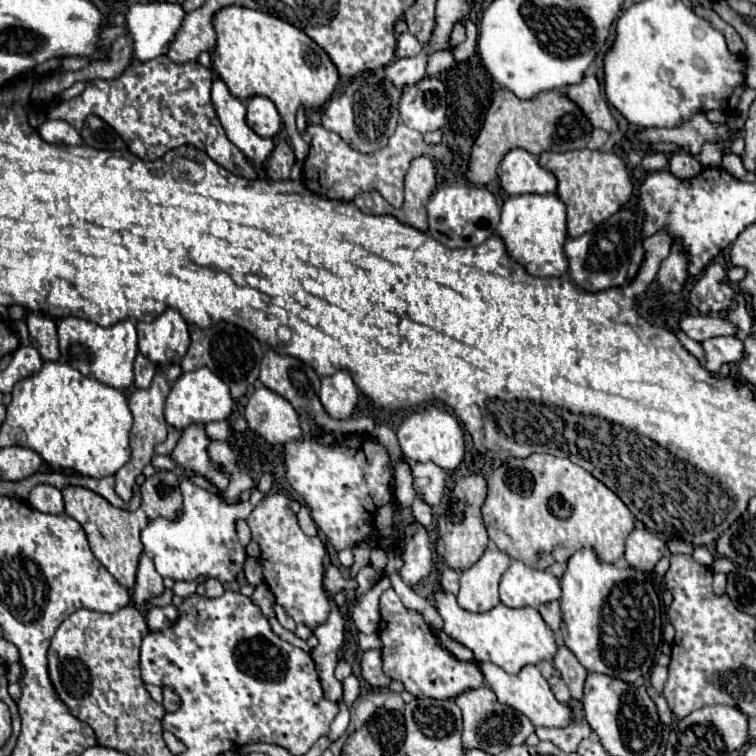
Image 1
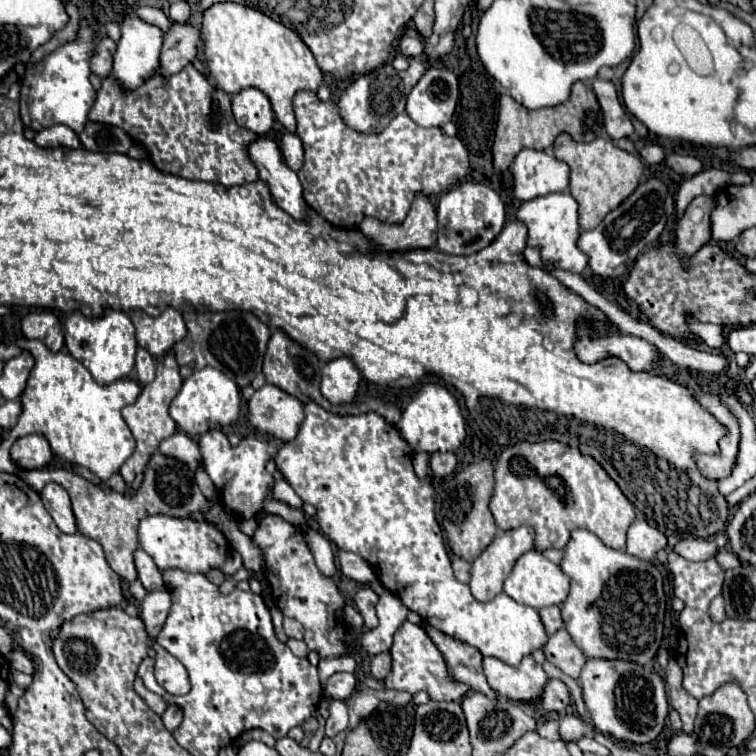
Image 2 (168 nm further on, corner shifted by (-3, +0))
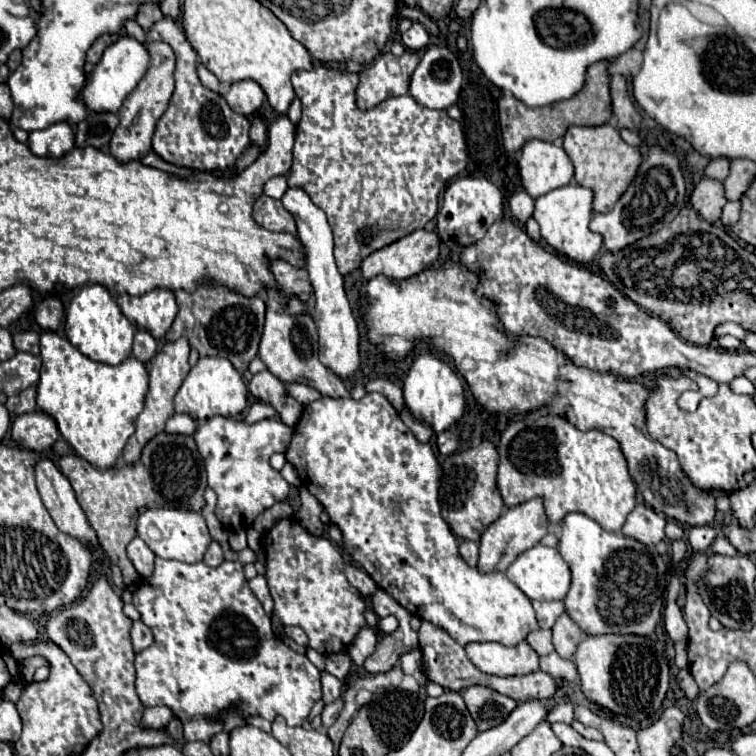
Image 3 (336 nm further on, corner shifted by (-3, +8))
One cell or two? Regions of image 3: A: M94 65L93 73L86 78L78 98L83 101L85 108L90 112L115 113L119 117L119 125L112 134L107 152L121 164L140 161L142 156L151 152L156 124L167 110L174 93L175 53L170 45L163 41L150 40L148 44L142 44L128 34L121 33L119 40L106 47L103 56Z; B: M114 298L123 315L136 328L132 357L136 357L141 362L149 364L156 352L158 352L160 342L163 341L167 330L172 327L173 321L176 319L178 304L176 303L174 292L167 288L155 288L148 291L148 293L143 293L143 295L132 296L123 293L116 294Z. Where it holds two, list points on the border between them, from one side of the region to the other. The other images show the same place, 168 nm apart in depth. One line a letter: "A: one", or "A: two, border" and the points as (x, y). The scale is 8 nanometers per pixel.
A: two, border (146, 44), (149, 58), (146, 71), (124, 99), (116, 113)
B: two, border (136, 330), (146, 330), (160, 341)

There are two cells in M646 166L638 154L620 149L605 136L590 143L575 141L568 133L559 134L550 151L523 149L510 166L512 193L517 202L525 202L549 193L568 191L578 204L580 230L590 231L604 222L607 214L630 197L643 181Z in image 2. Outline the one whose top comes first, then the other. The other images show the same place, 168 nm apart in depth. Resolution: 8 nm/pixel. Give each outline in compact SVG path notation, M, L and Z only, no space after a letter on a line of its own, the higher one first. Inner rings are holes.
M562 133L555 139L550 151L555 159L569 166L568 192L577 201L578 222L582 232L600 226L607 214L617 209L627 197L630 197L645 177L641 177L646 166L639 155L623 151L614 141L605 136L597 137L590 143L580 143L568 133Z
M523 149L509 168L512 193L517 202L525 202L549 193L568 191L570 170L551 151Z

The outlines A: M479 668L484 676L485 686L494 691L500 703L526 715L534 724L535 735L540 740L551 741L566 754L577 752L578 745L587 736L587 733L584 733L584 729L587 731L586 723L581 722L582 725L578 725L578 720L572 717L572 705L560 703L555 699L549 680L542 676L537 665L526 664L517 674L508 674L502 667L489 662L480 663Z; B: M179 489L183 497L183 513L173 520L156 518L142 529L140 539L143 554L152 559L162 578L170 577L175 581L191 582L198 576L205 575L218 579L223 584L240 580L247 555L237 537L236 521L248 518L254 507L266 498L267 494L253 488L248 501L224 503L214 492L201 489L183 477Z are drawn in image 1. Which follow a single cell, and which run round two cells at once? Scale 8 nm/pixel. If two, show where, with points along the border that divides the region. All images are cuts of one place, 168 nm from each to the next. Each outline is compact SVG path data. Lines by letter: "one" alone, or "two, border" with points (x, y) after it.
A: two, border (574, 720), (565, 726), (540, 725), (535, 728)
B: one

